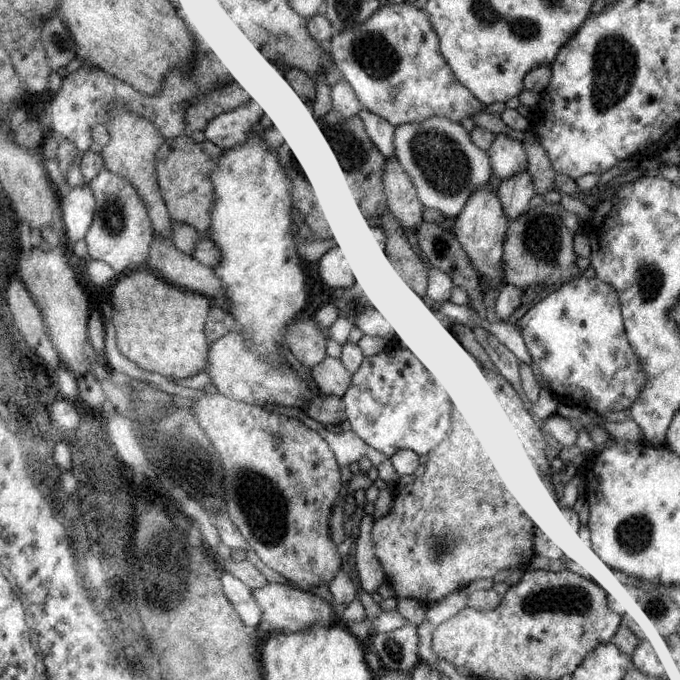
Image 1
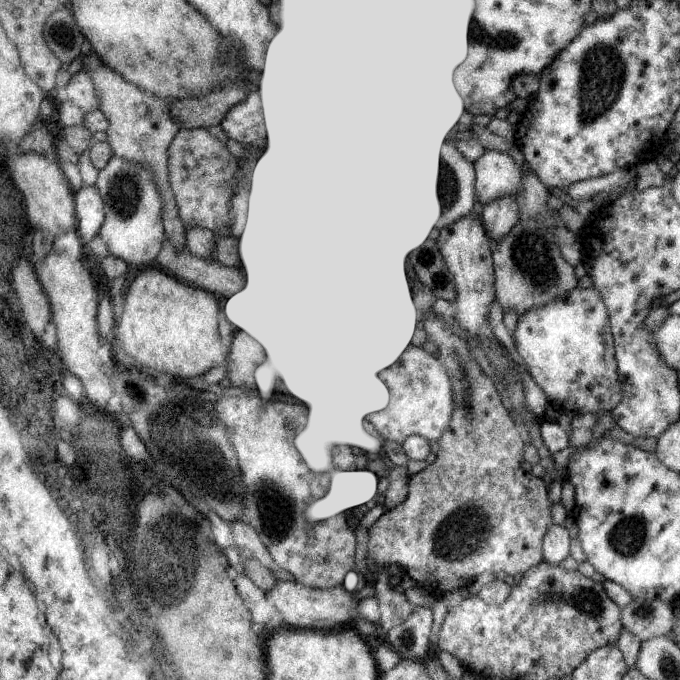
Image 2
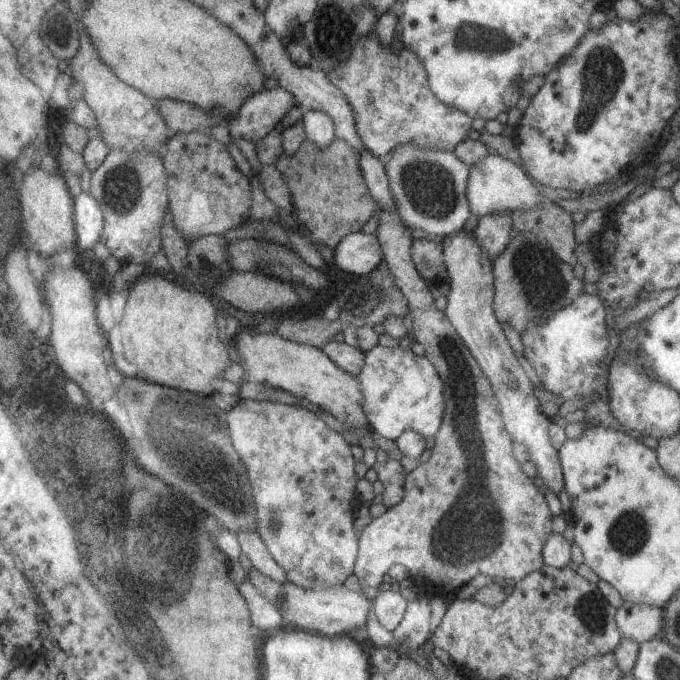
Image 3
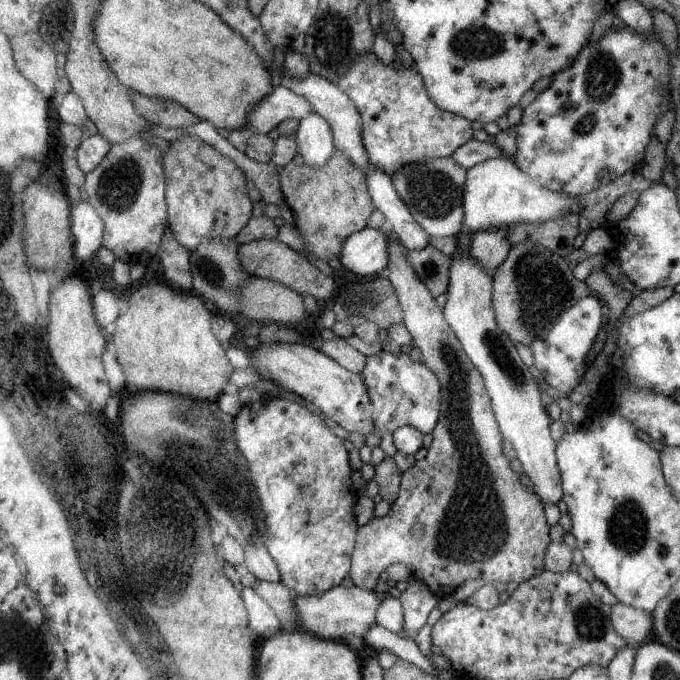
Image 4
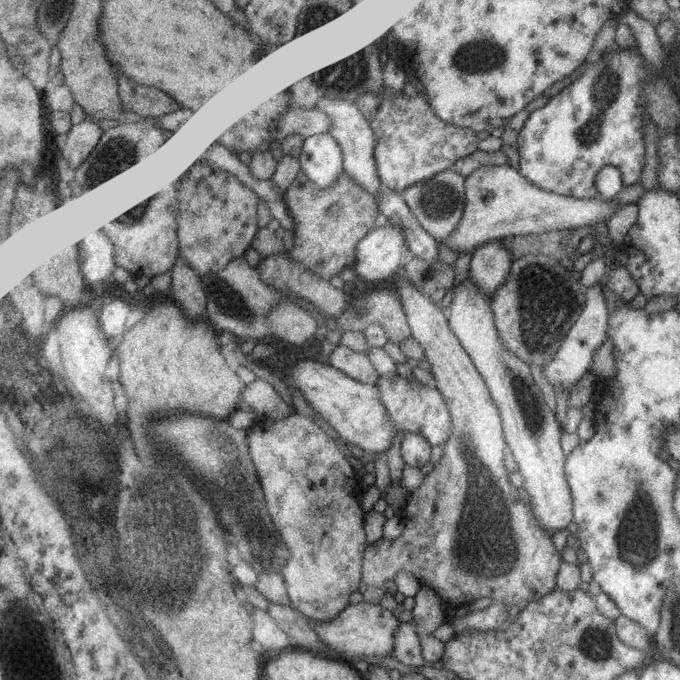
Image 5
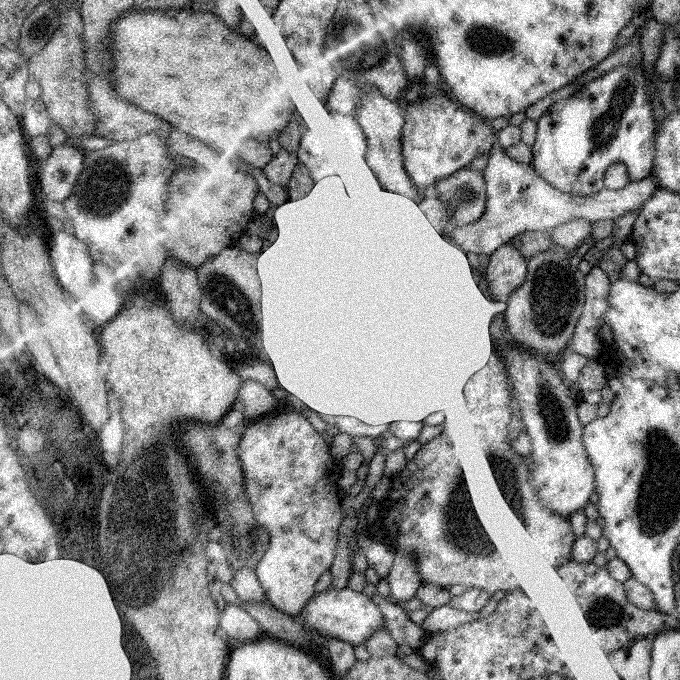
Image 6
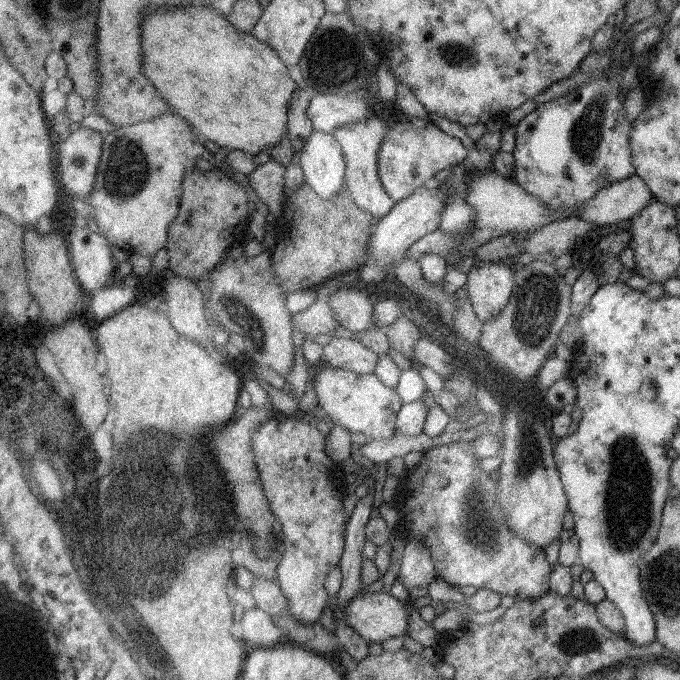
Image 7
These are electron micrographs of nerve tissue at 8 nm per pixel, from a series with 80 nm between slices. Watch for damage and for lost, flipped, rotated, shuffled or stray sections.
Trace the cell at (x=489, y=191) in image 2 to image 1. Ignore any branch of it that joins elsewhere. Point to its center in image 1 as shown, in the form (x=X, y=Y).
(x=508, y=156)

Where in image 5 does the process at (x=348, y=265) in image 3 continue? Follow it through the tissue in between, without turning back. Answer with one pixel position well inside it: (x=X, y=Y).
(x=381, y=253)

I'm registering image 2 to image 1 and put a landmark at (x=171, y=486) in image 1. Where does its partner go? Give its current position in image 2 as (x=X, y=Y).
(x=178, y=481)

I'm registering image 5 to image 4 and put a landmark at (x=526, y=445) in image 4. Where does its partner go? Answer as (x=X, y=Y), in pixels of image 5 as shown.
(x=536, y=461)

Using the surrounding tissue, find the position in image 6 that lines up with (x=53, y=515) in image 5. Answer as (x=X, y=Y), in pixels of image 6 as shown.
(x=45, y=515)

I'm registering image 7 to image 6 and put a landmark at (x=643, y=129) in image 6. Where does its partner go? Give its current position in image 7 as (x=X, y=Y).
(x=625, y=129)

